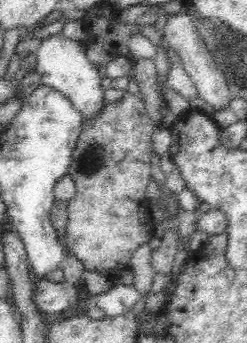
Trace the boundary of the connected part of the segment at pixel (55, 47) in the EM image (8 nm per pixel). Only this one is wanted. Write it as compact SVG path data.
M59 33L52 34L41 39L35 55L34 71L40 76L40 84L52 87L66 96L84 118L94 118L104 108L102 97L106 80L88 61L81 42L64 37Z

